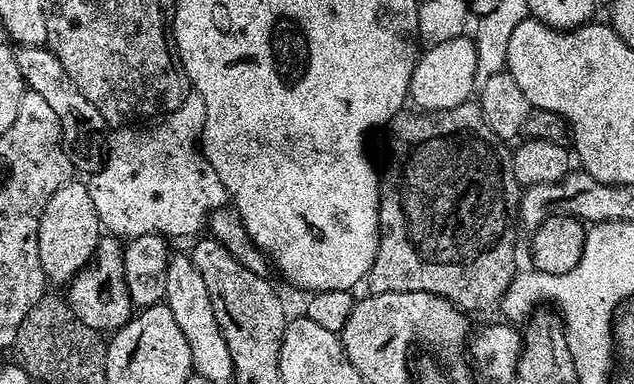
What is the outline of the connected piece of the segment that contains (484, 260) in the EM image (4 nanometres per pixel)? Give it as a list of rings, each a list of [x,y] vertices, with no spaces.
[[[474,100],[460,104],[456,108],[448,108],[447,110],[427,110],[425,112],[413,112],[414,114],[406,113],[407,112],[399,113],[398,117],[393,118],[388,124],[388,131],[390,130],[391,138],[390,159],[386,162],[386,171],[383,169],[380,174],[380,189],[378,191],[378,251],[374,257],[374,263],[370,269],[370,273],[367,274],[364,279],[365,285],[370,285],[370,288],[368,288],[370,294],[383,294],[384,292],[432,292],[436,296],[447,298],[463,312],[471,312],[470,310],[486,310],[489,306],[497,307],[502,301],[504,292],[508,292],[508,284],[512,284],[514,275],[519,273],[520,270],[520,265],[518,266],[518,230],[520,231],[518,206],[522,203],[523,187],[519,186],[516,180],[516,172],[512,168],[514,155],[511,147],[507,145],[503,139],[498,138],[496,132],[492,132],[492,128],[488,128],[488,124],[482,115],[482,109],[479,108],[477,101]]]

